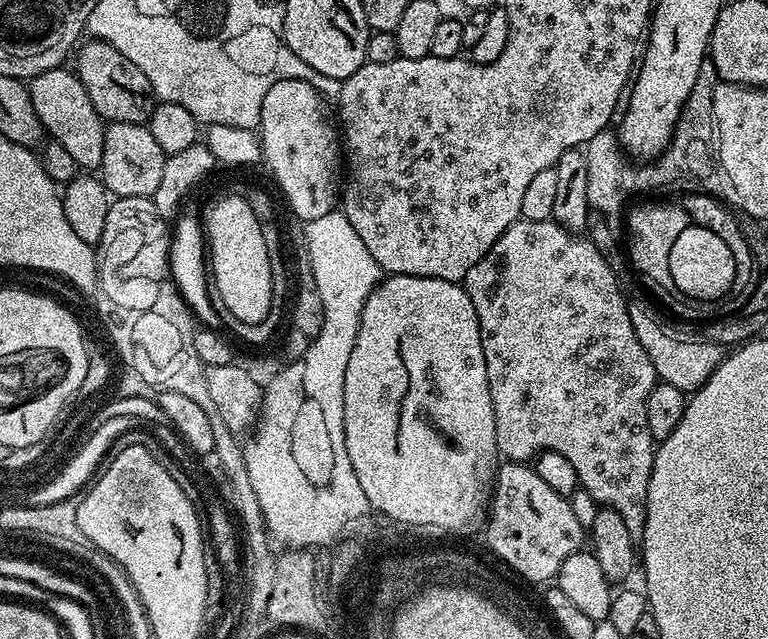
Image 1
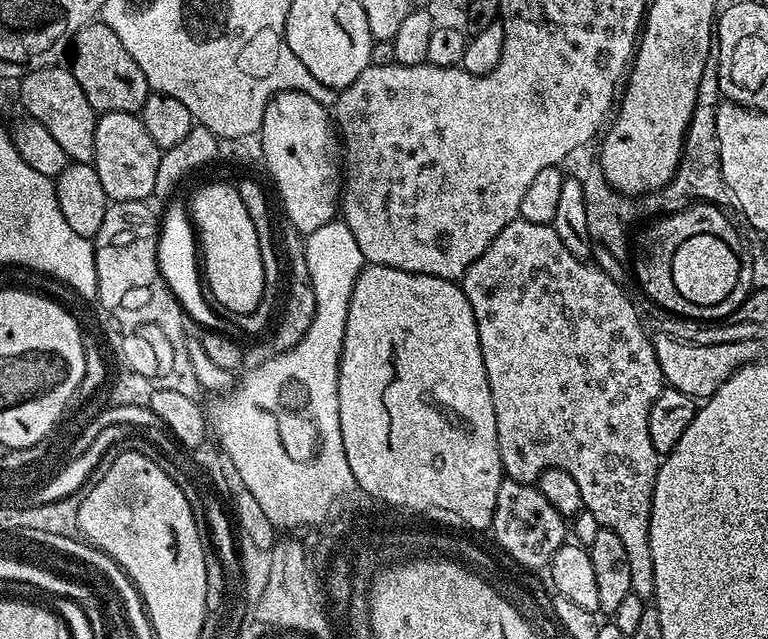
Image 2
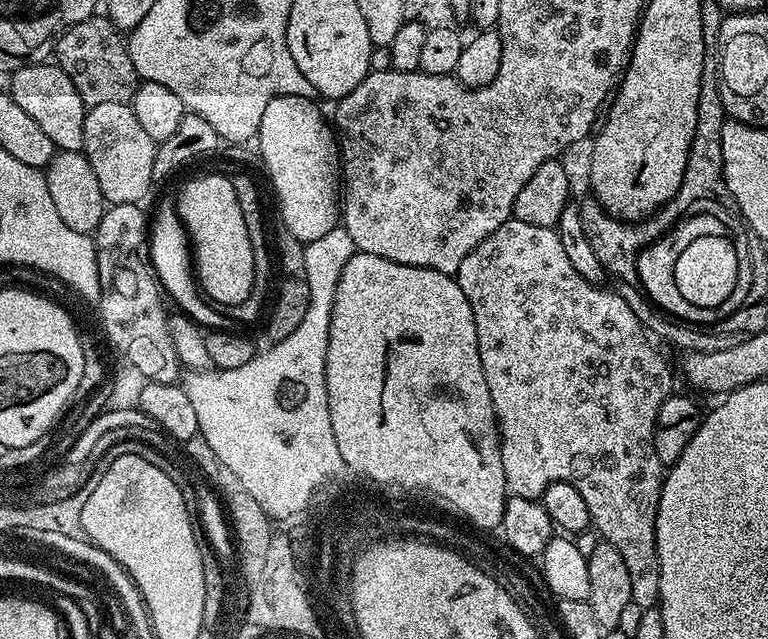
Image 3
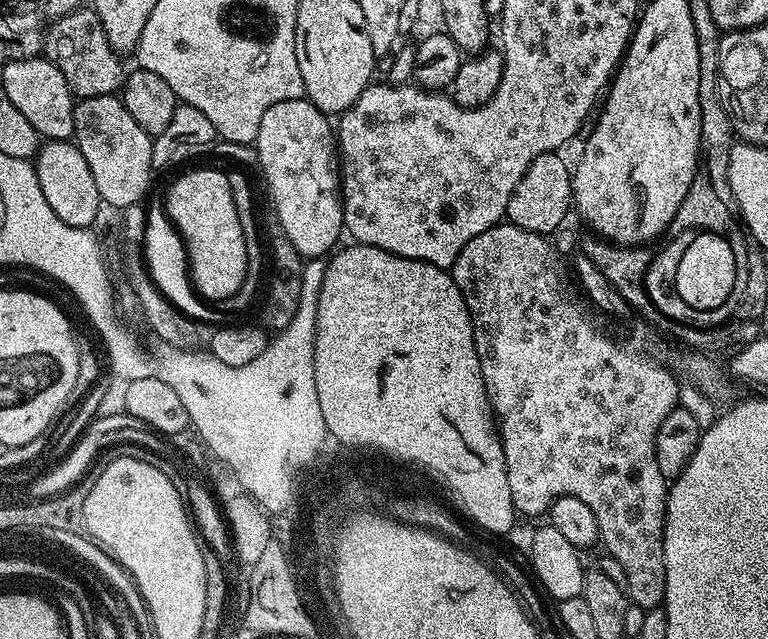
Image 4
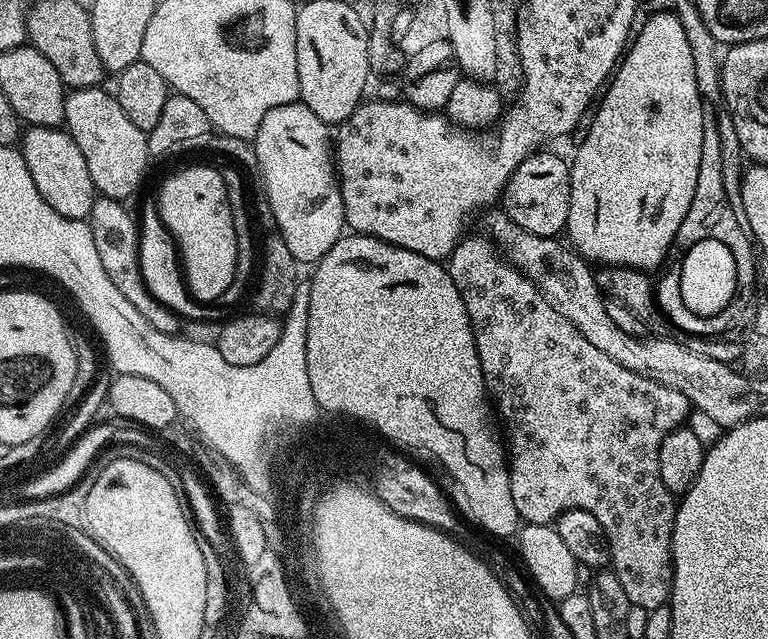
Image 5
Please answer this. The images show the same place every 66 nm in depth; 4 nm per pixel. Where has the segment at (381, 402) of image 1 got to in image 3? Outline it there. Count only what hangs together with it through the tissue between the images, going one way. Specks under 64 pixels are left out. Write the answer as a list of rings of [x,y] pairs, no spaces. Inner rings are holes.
[[[355,252],[346,262],[334,294],[330,338],[326,346],[326,398],[330,402],[330,426],[334,426],[334,442],[338,442],[338,454],[345,469],[353,468],[358,475],[373,480],[368,481],[373,485],[389,484],[392,488],[405,488],[408,492],[428,491],[430,495],[445,500],[474,527],[499,529],[504,507],[510,499],[506,474],[502,470],[500,429],[490,398],[490,386],[486,386],[486,378],[482,374],[474,310],[470,310],[470,302],[466,302],[466,294],[462,294],[455,278],[422,266],[390,262],[390,258],[378,258],[378,254]]]

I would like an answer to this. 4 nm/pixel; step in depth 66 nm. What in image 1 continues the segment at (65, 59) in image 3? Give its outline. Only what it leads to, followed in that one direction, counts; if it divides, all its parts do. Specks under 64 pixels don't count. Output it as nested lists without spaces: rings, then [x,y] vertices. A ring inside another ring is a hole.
[[[95,38],[81,43],[75,53],[76,65],[74,71],[79,76],[82,86],[86,86],[86,94],[90,94],[90,102],[94,102],[94,110],[98,110],[101,120],[117,124],[130,122],[131,124],[147,125],[154,107],[154,93],[150,86],[150,78],[122,54],[122,50],[114,50],[112,44]]]

